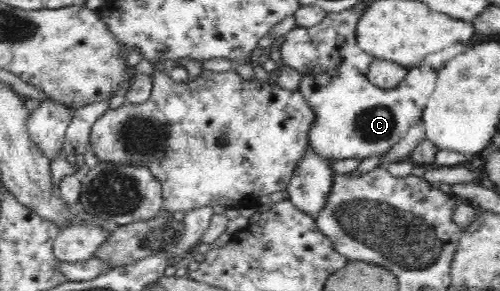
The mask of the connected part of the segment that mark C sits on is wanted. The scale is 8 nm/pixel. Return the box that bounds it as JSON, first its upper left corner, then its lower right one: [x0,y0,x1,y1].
[297,42,466,161]

